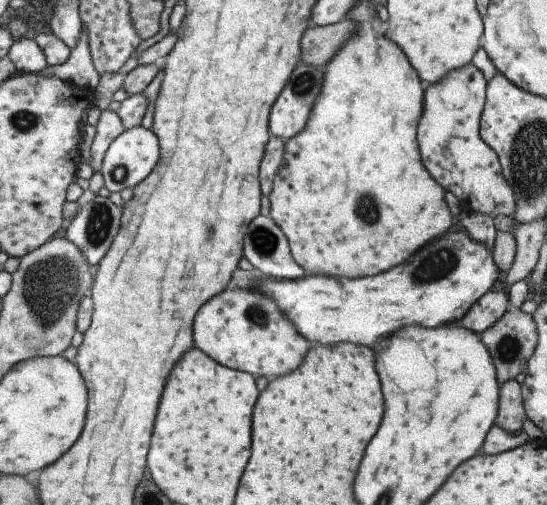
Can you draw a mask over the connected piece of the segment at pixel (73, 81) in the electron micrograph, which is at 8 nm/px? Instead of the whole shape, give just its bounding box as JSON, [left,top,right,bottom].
[38,22,99,94]

